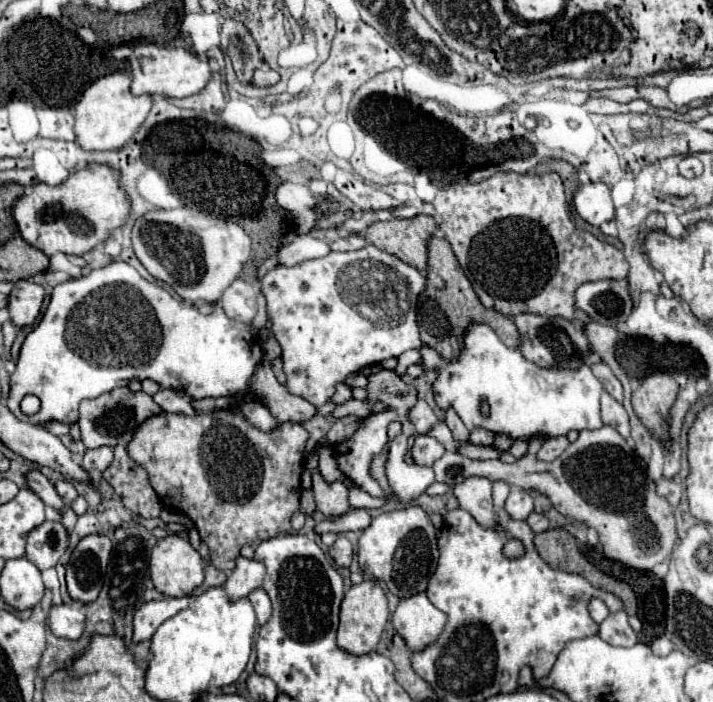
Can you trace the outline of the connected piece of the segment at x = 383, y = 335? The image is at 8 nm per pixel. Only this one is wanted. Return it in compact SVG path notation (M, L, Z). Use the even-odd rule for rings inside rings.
M367 245L359 251L337 253L331 251L321 259L297 263L293 267L277 265L261 279L261 293L267 299L267 317L271 321L271 333L283 349L283 371L287 375L287 387L291 393L305 397L313 405L325 405L331 401L335 387L347 379L347 375L361 371L365 365L381 363L389 357L399 357L409 349L419 349L417 327L417 297L425 289L425 273L407 265L399 257Z

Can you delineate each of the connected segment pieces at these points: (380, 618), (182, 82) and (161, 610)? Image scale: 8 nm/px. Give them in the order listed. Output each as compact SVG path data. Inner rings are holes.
M363 581L359 585L353 585L341 603L339 611L339 629L337 629L337 647L351 653L351 655L365 655L375 651L381 633L385 629L385 623L389 619L387 609L387 597L377 581Z
M137 43L127 57L131 69L133 95L163 95L163 97L189 97L199 93L211 77L209 61L187 49L163 47L153 43Z
M163 597L159 601L149 601L143 603L133 619L133 643L141 643L153 637L153 633L157 631L157 627L173 617L175 613L179 613L181 609L185 609L189 605L189 597L181 597L181 599L173 599L173 597Z

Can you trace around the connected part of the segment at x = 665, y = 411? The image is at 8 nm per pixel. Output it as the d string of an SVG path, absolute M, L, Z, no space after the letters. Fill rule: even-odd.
M651 373L641 381L641 387L633 393L633 409L641 423L651 431L651 435L663 443L671 445L669 437L669 409L677 399L679 385L669 373Z

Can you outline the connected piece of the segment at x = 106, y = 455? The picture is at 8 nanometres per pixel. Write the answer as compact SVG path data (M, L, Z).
M111 447L89 449L83 457L83 469L93 473L93 475L103 473L111 463L113 463L113 449Z

